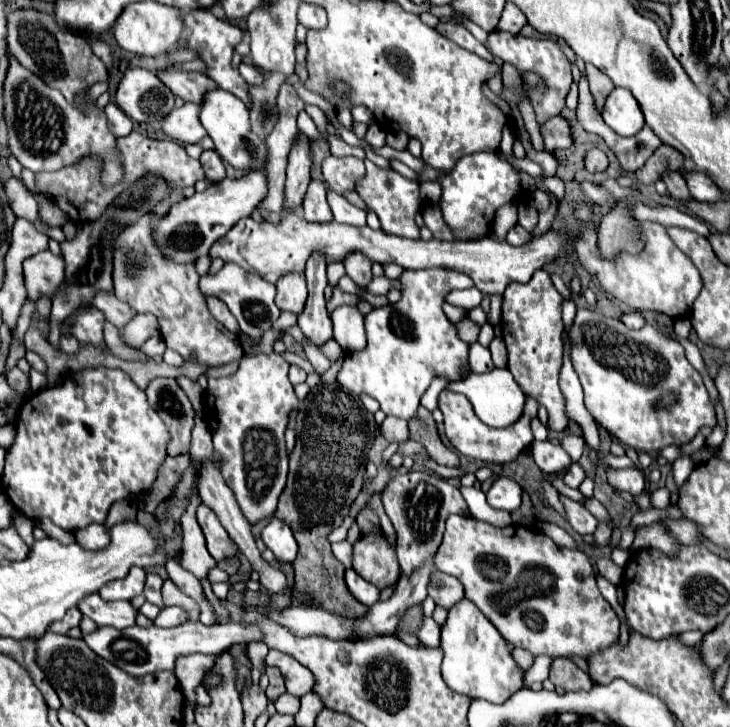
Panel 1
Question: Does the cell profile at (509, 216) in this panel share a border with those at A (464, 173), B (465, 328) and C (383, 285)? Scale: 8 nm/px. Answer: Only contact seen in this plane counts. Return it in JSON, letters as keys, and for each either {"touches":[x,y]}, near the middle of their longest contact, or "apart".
{"A":{"touches":[496,211]},"B":"apart","C":"apart"}

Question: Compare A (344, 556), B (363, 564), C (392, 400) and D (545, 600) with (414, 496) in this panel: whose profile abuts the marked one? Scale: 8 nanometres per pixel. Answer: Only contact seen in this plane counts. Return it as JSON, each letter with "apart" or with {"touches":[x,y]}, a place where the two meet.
{"A":"apart","B":{"touches":[396,560]},"C":"apart","D":{"touches":[444,530]}}

